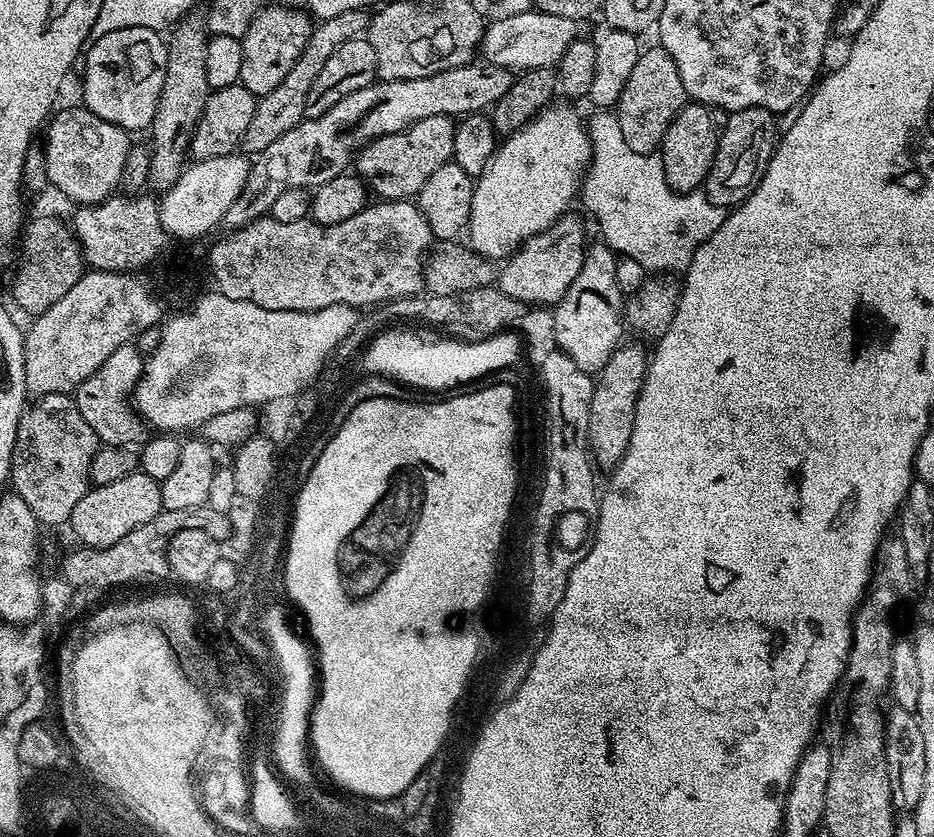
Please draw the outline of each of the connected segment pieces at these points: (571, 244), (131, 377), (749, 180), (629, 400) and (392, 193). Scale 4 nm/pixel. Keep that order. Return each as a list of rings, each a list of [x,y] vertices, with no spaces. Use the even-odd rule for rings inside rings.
[[[572,215],[561,216],[551,228],[527,240],[503,261],[498,272],[498,286],[503,292],[510,294],[510,298],[519,300],[525,306],[554,306],[564,297],[566,290],[570,290],[570,282],[574,282],[574,278],[578,278],[578,270],[582,270],[586,251],[584,224]]]
[[[135,343],[123,344],[102,362],[102,366],[86,382],[76,387],[74,399],[87,425],[97,435],[99,443],[113,448],[143,445],[146,439],[146,424],[130,403],[136,384],[144,373],[145,357]]]
[[[747,108],[731,113],[722,124],[718,150],[710,166],[710,174],[704,180],[702,191],[719,208],[731,210],[752,193],[756,183],[762,179],[778,140],[777,117],[765,108]]]
[[[638,344],[619,345],[610,362],[598,373],[591,396],[590,418],[588,419],[588,444],[590,456],[605,470],[615,468],[629,444],[633,432],[634,410],[640,397],[647,372],[648,352]]]
[[[451,116],[422,118],[422,122],[414,122],[401,132],[386,134],[365,144],[355,157],[355,171],[375,195],[376,192],[380,195],[377,197],[381,201],[419,197],[426,178],[430,178],[438,166],[452,160],[455,133],[456,124]]]

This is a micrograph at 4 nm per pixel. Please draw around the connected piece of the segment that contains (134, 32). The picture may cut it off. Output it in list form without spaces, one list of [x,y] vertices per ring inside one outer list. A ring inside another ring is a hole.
[[[142,26],[109,28],[100,34],[100,37],[98,36],[87,45],[82,56],[82,65],[84,64],[83,107],[90,109],[95,116],[106,122],[114,122],[114,126],[123,128],[129,134],[137,134],[136,132],[142,131],[143,128],[144,131],[151,129],[152,119],[158,110],[158,98],[162,94],[162,82],[166,78],[168,45],[165,37],[157,29]]]

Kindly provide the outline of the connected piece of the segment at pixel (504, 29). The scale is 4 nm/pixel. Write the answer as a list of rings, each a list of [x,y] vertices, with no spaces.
[[[529,10],[516,12],[512,16],[501,15],[487,25],[480,43],[479,55],[483,63],[493,64],[495,68],[507,68],[517,73],[528,72],[531,68],[552,68],[559,65],[566,46],[581,35],[581,25],[570,18],[558,14],[546,14]]]

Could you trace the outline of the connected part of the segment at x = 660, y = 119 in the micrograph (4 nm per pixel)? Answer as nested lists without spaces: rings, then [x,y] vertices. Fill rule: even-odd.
[[[659,46],[645,47],[630,78],[626,78],[626,86],[622,86],[622,94],[614,109],[618,126],[622,126],[622,138],[626,138],[626,146],[630,146],[630,150],[638,150],[638,154],[653,155],[659,149],[670,122],[674,122],[687,100],[682,74],[678,74],[672,55]]]

